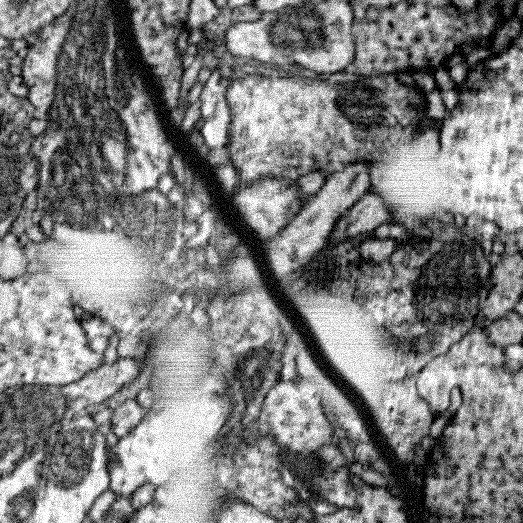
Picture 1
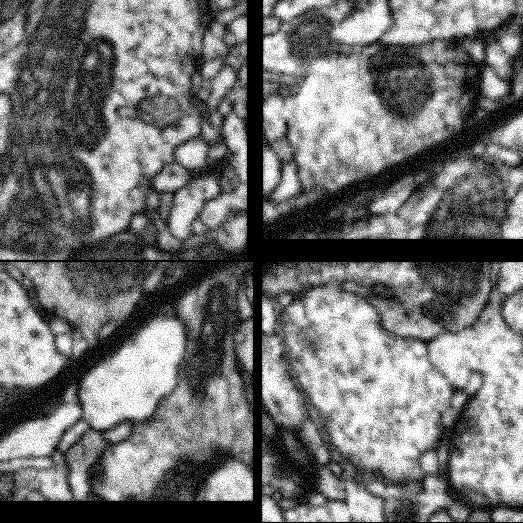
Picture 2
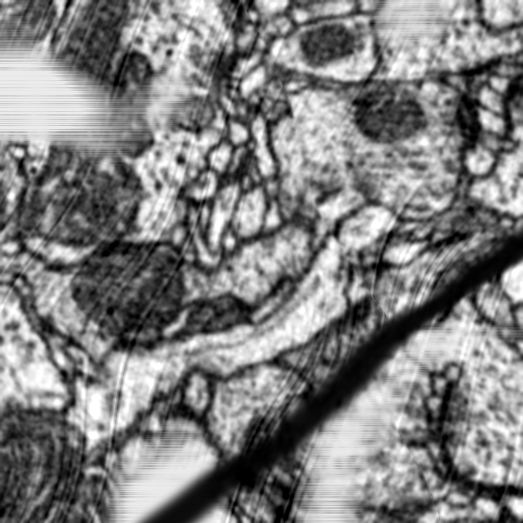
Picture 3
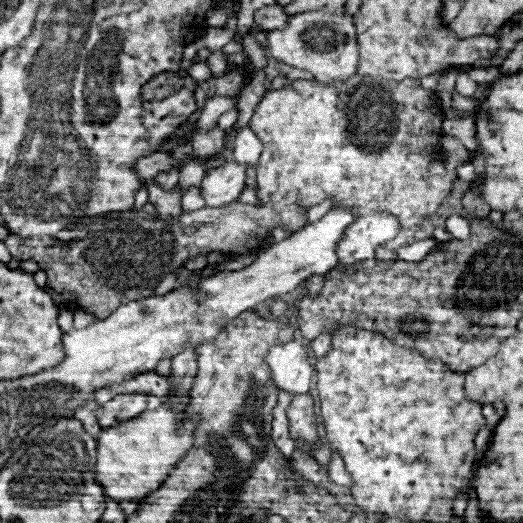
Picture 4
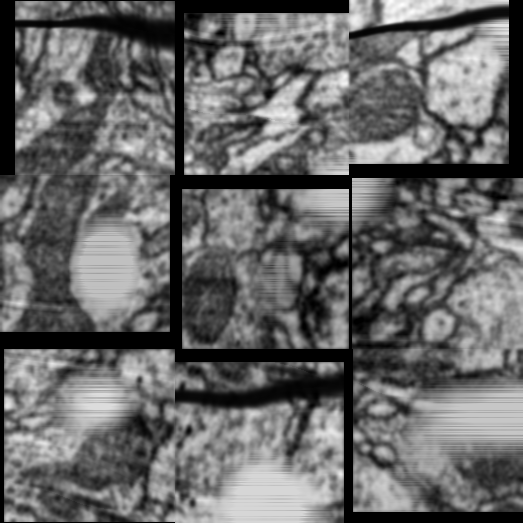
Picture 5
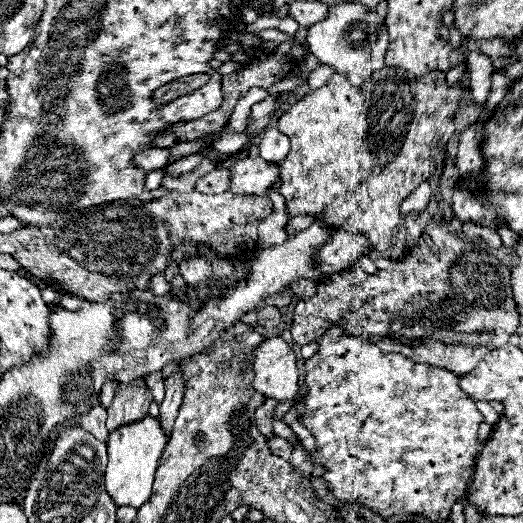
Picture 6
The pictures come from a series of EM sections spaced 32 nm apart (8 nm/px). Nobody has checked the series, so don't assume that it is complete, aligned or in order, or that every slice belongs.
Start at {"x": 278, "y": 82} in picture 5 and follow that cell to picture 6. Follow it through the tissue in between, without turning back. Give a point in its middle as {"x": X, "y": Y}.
{"x": 301, "y": 223}

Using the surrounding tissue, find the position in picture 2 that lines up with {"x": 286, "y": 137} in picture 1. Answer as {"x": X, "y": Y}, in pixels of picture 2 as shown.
{"x": 328, "y": 132}

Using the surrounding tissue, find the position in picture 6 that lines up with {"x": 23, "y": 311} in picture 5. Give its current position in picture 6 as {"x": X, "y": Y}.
{"x": 20, "y": 144}

